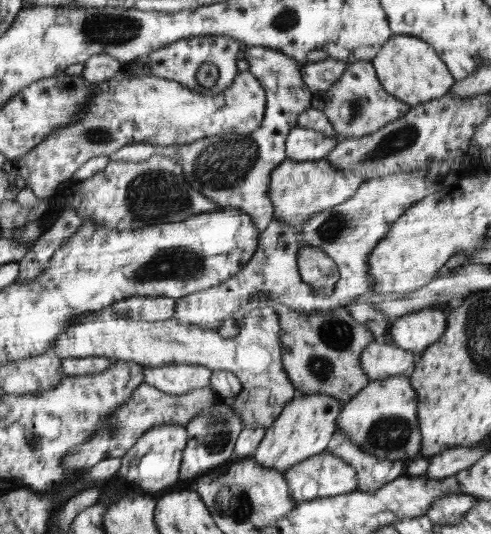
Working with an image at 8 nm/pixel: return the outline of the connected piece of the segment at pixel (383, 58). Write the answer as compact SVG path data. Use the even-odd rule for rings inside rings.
M390 36L380 51L371 59L382 87L409 106L424 104L447 95L455 79L436 50L420 38Z

